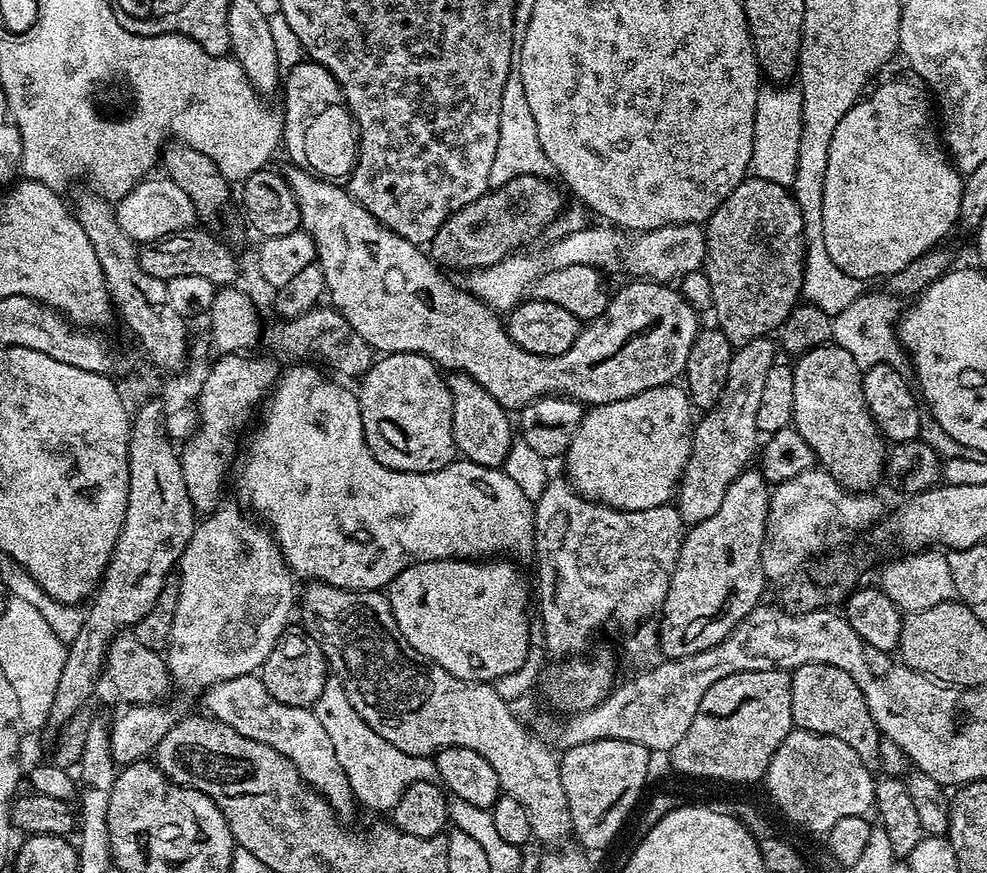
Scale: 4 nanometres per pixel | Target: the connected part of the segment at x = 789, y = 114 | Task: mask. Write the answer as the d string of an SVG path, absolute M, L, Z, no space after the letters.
M761 87L754 110L754 150L750 158L751 175L766 178L766 182L776 182L783 188L791 189L798 170L798 148L801 143L802 94L799 87Z

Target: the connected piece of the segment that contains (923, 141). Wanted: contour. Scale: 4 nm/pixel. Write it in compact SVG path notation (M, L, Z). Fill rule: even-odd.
M911 79L888 80L885 84L878 85L876 89L873 87L867 95L856 101L856 105L844 115L842 122L838 122L838 126L834 130L834 138L830 138L830 154L824 175L826 190L822 190L822 234L826 242L826 251L830 254L830 258L834 258L838 270L865 282L871 282L875 276L881 276L881 278L892 276L898 270L902 270L902 266L914 262L914 258L937 247L943 241L940 239L952 227L955 229L960 219L962 186L964 185L961 173L956 171L956 165L952 163L941 137L938 135L938 128L934 123L934 108L930 103L930 93L927 87L919 79Z

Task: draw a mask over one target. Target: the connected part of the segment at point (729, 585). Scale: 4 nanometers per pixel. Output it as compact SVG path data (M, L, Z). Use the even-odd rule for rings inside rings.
M749 467L726 490L722 506L702 522L687 529L684 541L680 544L680 553L674 574L670 578L670 590L664 599L664 607L658 613L658 648L669 660L686 658L690 654L702 654L710 646L718 646L761 603L766 585L762 570L762 542L766 534L768 521L768 497L770 485L759 467Z

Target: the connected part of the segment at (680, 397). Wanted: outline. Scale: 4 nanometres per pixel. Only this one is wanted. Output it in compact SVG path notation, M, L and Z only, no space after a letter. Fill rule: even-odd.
M676 382L651 388L618 402L589 407L562 460L568 467L566 479L580 495L623 512L663 508L673 499L680 476L690 458L693 427L692 399Z

